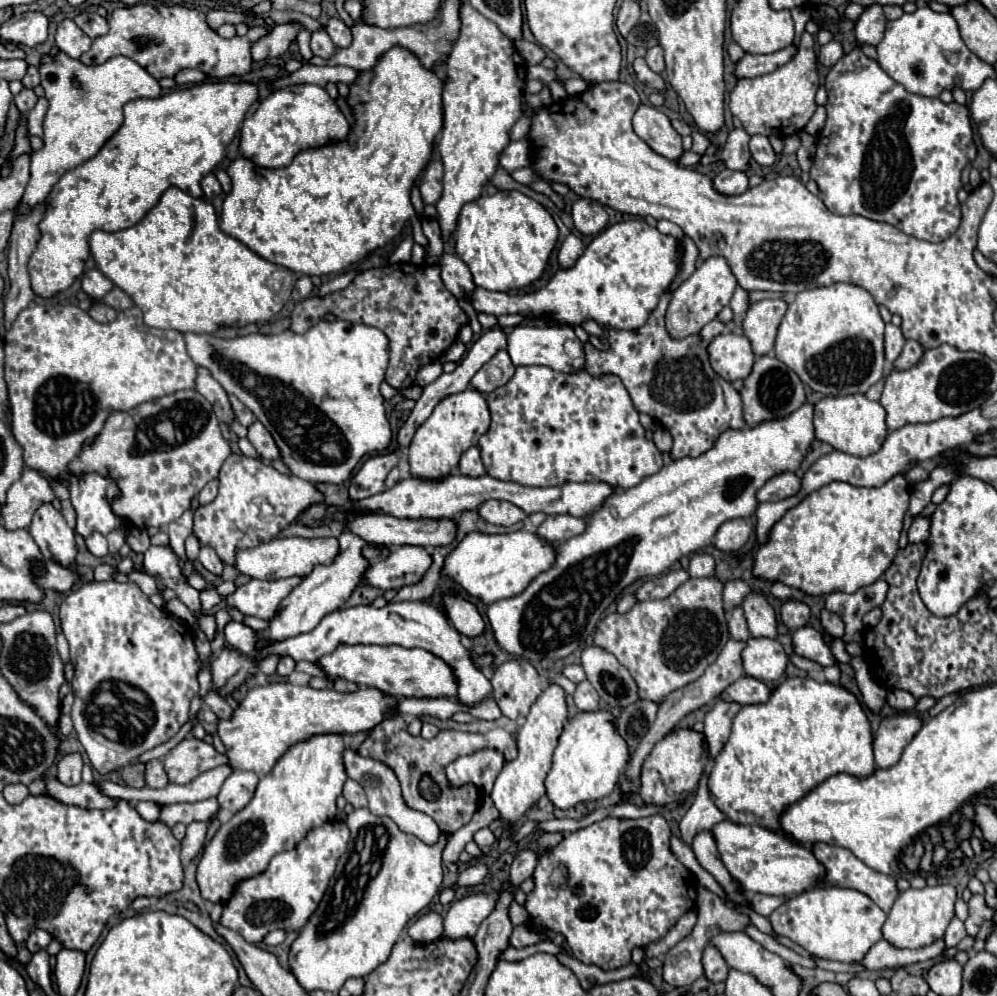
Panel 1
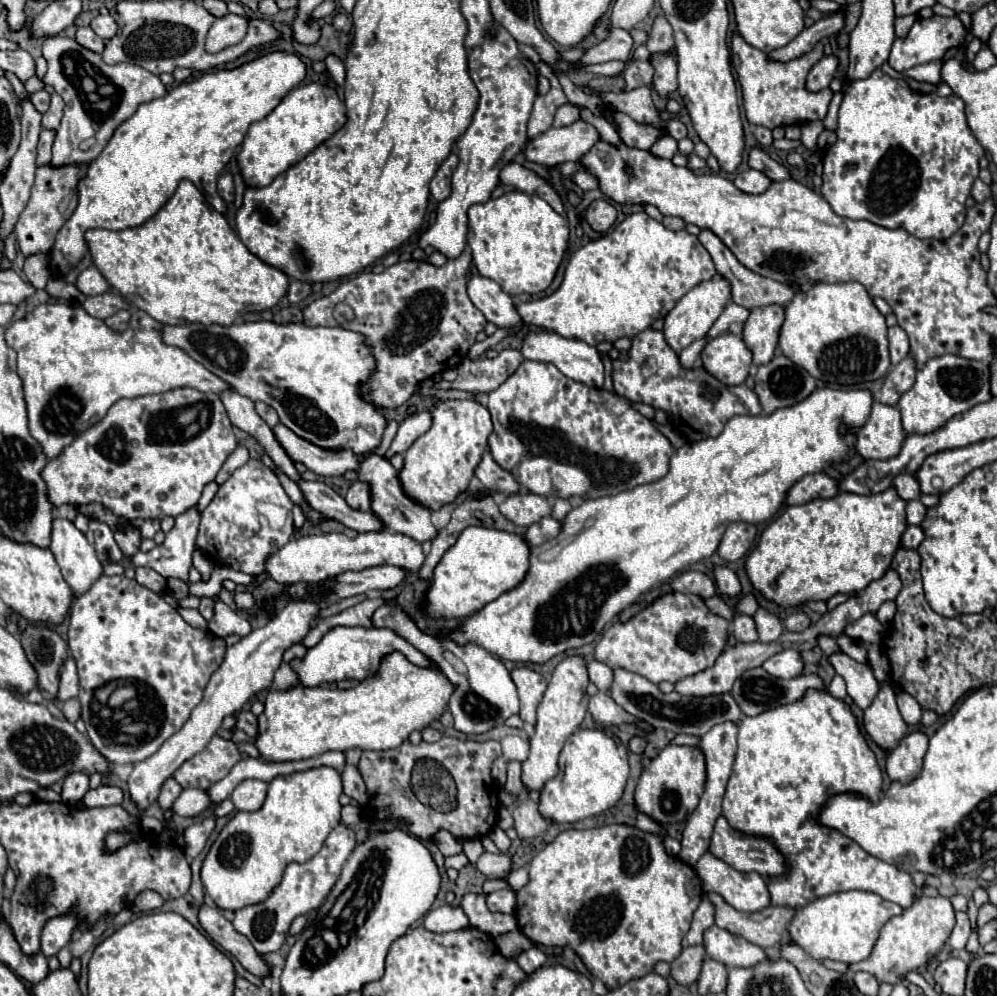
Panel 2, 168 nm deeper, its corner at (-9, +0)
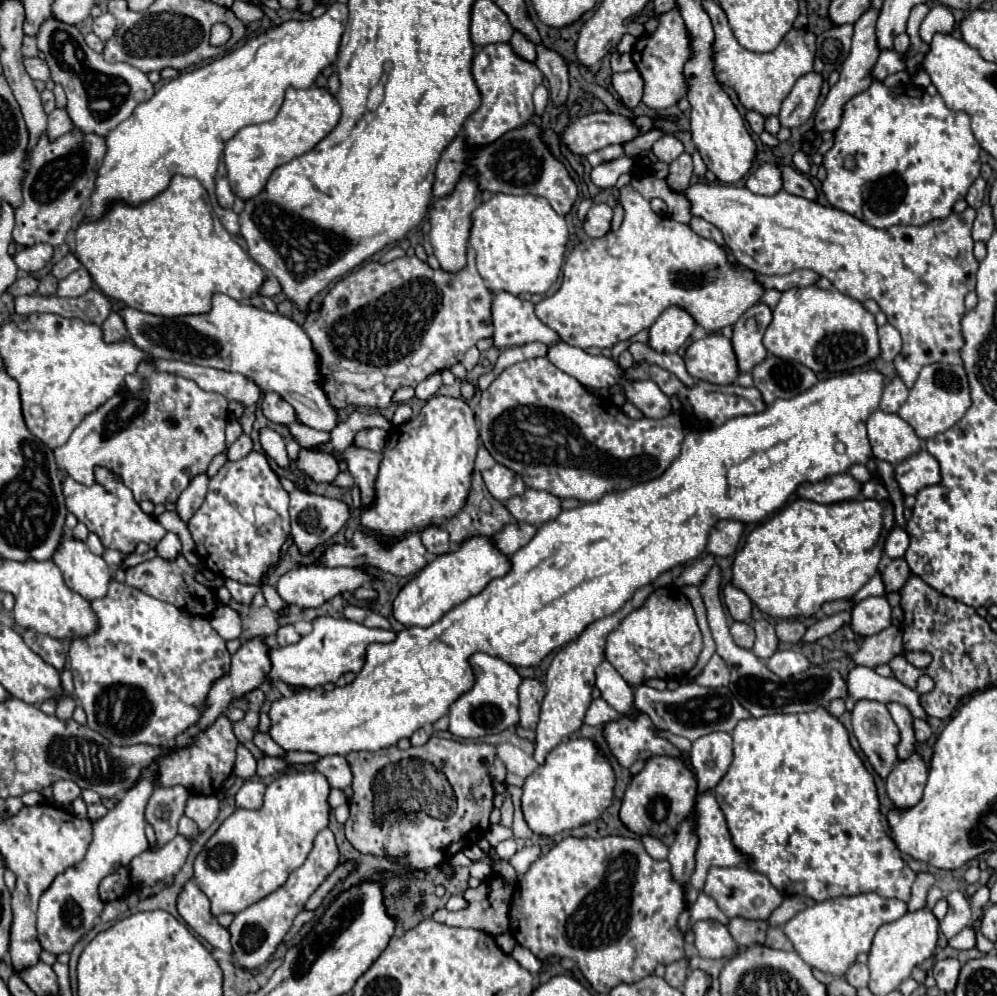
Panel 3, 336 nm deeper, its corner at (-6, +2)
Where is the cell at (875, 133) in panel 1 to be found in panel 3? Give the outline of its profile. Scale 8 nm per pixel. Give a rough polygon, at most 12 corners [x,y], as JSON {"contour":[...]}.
{"contour":[[882,82],[824,154],[874,228],[946,218],[980,176],[964,112]]}

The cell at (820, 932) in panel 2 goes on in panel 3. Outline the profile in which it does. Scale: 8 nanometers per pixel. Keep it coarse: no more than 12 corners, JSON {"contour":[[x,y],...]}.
{"contour":[[878,894],[818,902],[784,924],[812,968],[844,976],[882,924],[906,914]]}

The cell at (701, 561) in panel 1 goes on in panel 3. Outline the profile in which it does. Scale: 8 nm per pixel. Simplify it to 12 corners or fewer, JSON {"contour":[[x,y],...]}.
{"contour":[[728,584],[724,602],[736,622],[752,622],[752,602]]}

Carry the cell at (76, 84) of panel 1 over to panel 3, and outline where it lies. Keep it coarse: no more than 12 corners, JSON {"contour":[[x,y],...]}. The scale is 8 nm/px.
{"contour":[[48,16],[36,40],[74,128],[106,136],[152,98],[144,72],[106,62]]}

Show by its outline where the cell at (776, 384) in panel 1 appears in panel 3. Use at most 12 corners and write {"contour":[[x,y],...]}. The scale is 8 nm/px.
{"contour":[[768,354],[752,378],[768,406],[818,382],[808,366]]}

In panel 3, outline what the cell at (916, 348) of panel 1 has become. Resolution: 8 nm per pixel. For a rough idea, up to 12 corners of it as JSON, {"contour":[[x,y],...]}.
{"contour":[[900,378],[886,384],[880,410],[898,412],[908,398]]}

